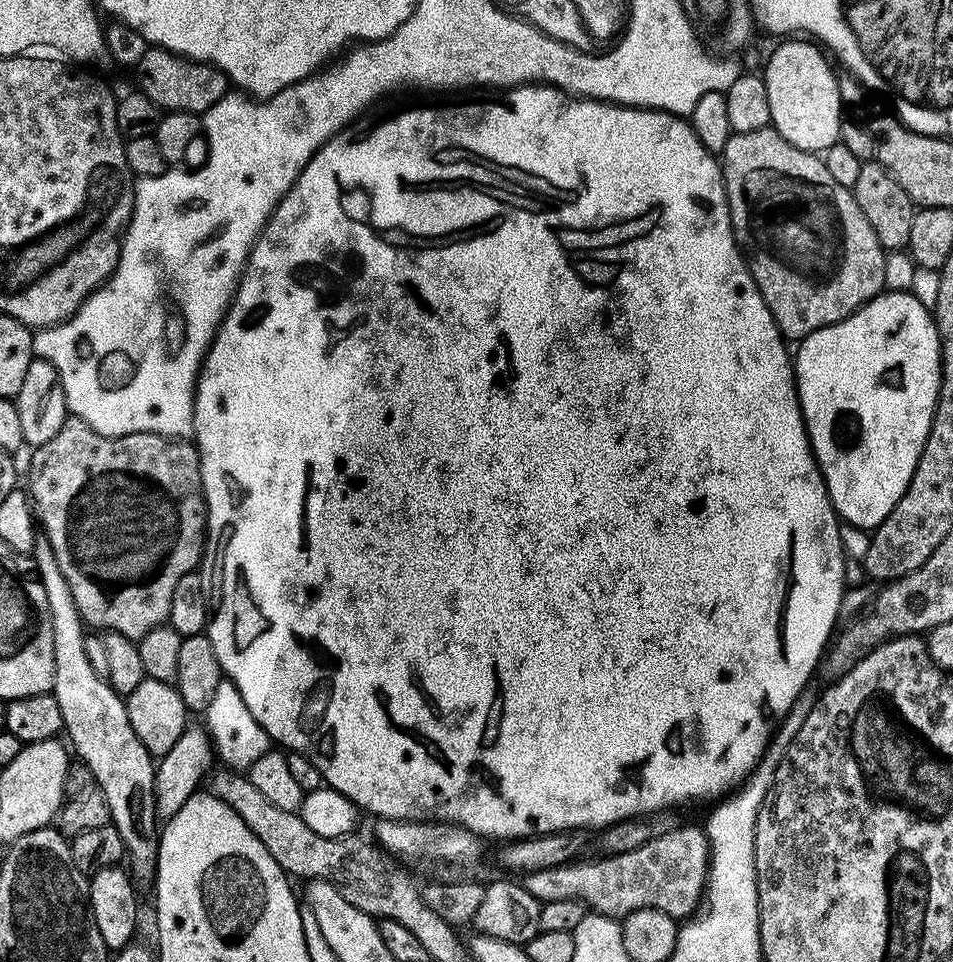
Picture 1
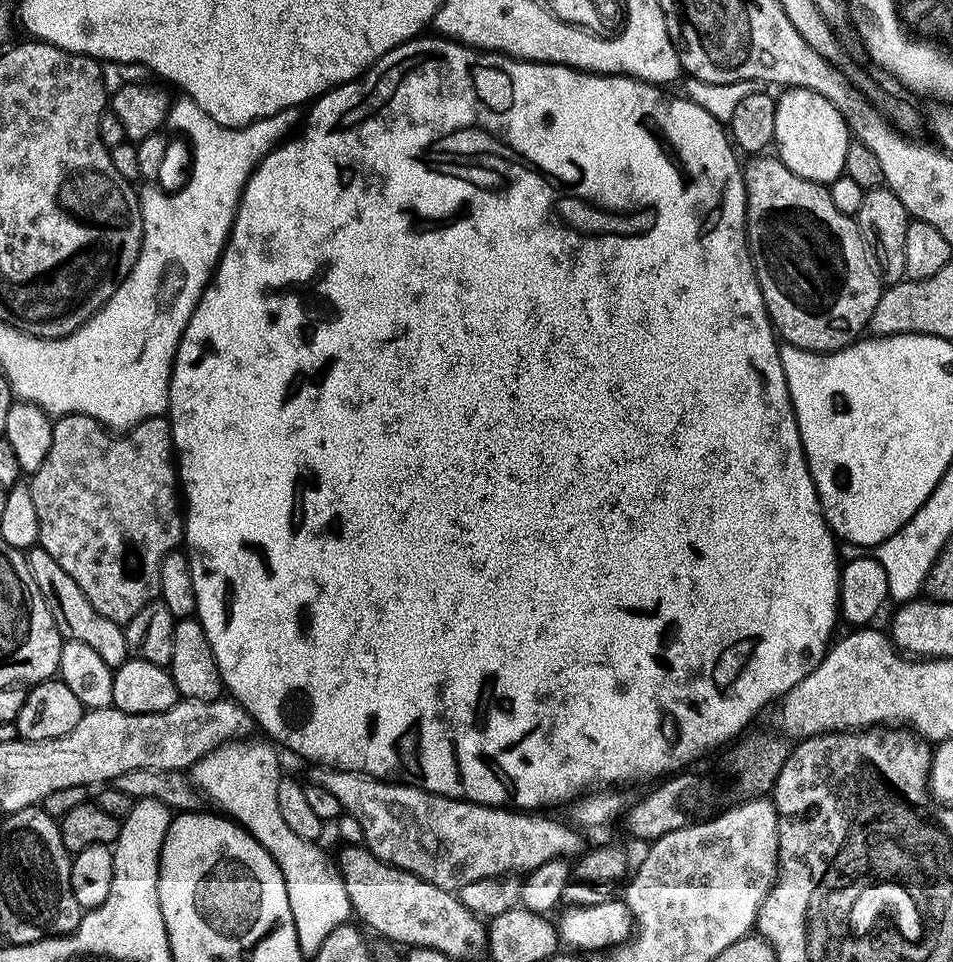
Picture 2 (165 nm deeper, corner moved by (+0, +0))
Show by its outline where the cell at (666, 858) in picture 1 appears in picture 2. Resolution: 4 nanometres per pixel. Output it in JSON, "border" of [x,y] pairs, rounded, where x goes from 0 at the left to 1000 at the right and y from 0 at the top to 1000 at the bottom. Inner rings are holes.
{"border":[[[332,796],[326,799],[326,810],[342,817],[364,847],[376,850],[380,859],[381,876],[402,897],[438,910],[455,921],[481,925],[489,917],[502,917],[515,911],[532,912],[534,909],[555,909],[570,897],[586,892],[604,892],[610,889],[613,873],[603,860],[588,852],[570,852],[570,847],[555,846],[550,842],[512,840],[509,836],[495,836],[492,832],[473,832],[439,819],[434,815],[397,811],[381,802],[358,802],[356,798]]]}

